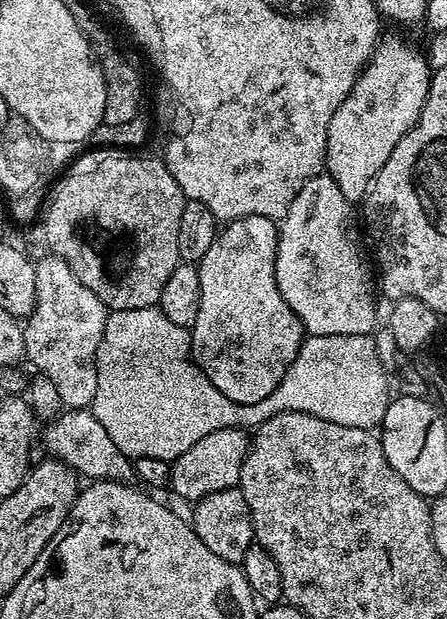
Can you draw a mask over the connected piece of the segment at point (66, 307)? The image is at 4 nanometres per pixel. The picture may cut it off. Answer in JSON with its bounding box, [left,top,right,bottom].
[22,257,108,410]

